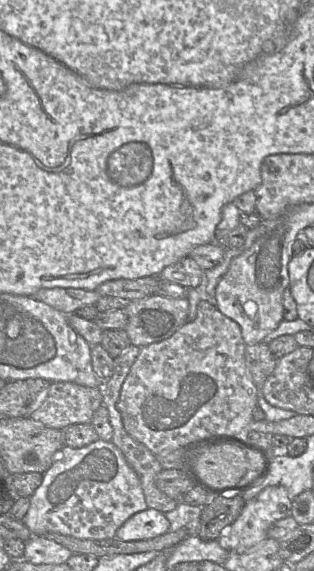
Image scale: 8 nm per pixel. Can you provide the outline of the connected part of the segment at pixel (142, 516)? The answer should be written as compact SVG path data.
M147 508L132 515L117 530L115 538L123 541L152 539L169 532L169 521L158 510Z

